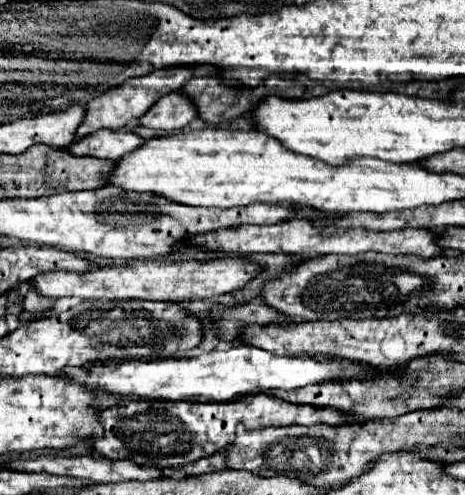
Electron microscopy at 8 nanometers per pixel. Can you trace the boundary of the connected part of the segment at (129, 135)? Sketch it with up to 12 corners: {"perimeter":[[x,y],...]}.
{"perimeter":[[99,129],[69,147],[73,155],[119,161],[145,141],[133,131]]}

